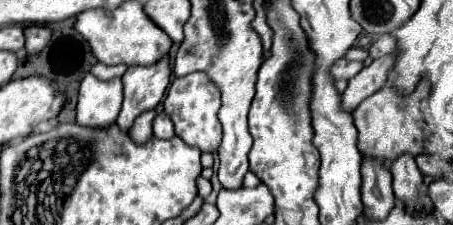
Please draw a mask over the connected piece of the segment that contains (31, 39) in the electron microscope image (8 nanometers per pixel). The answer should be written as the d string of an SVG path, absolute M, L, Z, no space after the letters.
M37 24L25 26L23 34L25 34L25 50L27 50L27 54L41 52L47 46L47 42L51 40L51 30L45 28L45 26L37 26Z

